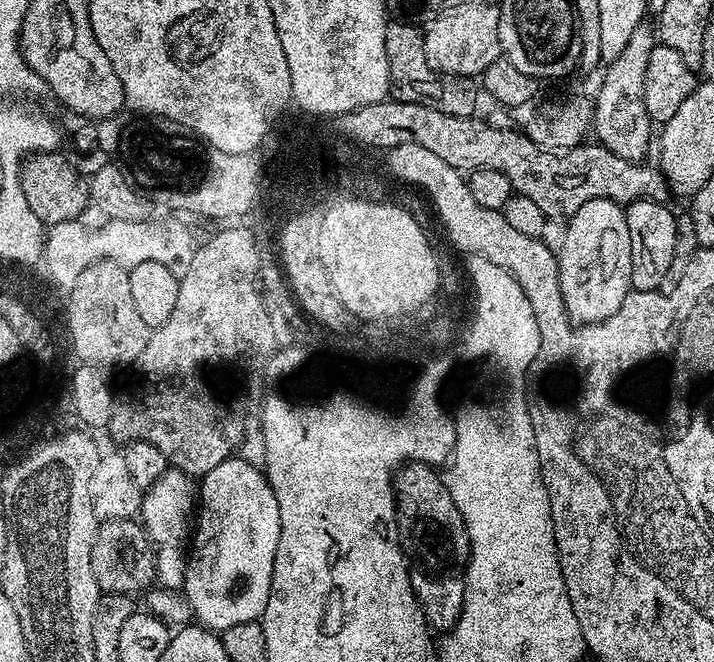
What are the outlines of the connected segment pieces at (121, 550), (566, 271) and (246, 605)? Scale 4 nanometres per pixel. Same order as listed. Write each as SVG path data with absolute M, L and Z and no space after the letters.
M135 519L103 521L97 527L90 550L90 570L94 572L94 578L104 594L133 594L132 592L138 591L139 588L151 589L156 580L156 557L152 555L152 545L148 543L148 536L141 525Z
M591 200L586 202L573 214L567 217L565 237L558 249L558 269L560 271L560 293L568 319L573 325L597 324L618 306L628 296L632 288L632 255L630 254L630 230L626 230L624 208L609 200Z
M229 458L202 477L198 484L198 511L194 516L194 531L184 565L182 595L188 601L191 615L196 616L203 627L224 633L230 626L241 622L257 622L264 615L264 607L270 594L270 582L274 568L274 554L280 537L280 511L274 490L259 467L244 460Z

